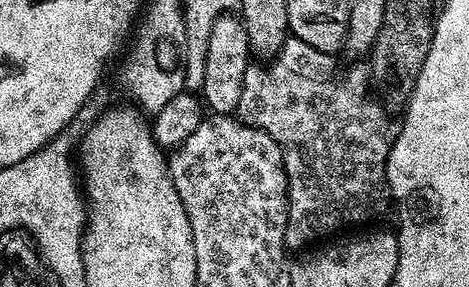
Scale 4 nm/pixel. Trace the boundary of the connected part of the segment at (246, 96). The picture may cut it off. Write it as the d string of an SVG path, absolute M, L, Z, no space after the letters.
M289 36L266 65L248 65L241 84L237 111L239 121L265 131L281 148L283 171L287 173L287 223L283 245L288 251L302 251L348 228L370 223L367 222L370 218L377 217L389 206L387 161L399 135L400 123L387 119L388 107L373 93L373 82L366 65L339 70L335 60L332 55L313 48L313 44L305 44L305 40Z

